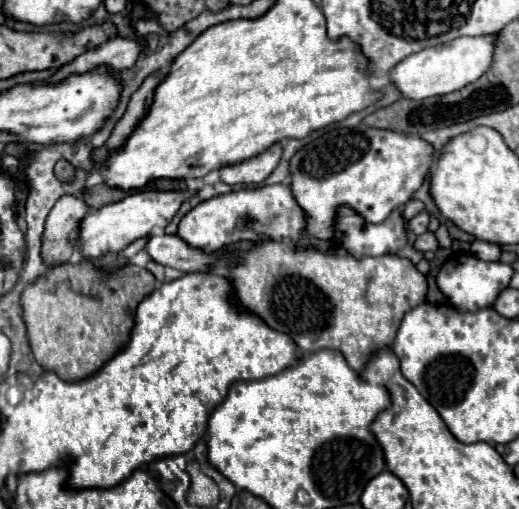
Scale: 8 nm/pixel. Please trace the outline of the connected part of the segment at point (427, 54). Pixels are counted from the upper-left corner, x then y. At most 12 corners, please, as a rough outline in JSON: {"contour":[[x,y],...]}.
{"contour":[[498,34],[460,36],[392,70],[404,98],[464,88],[490,70]]}

